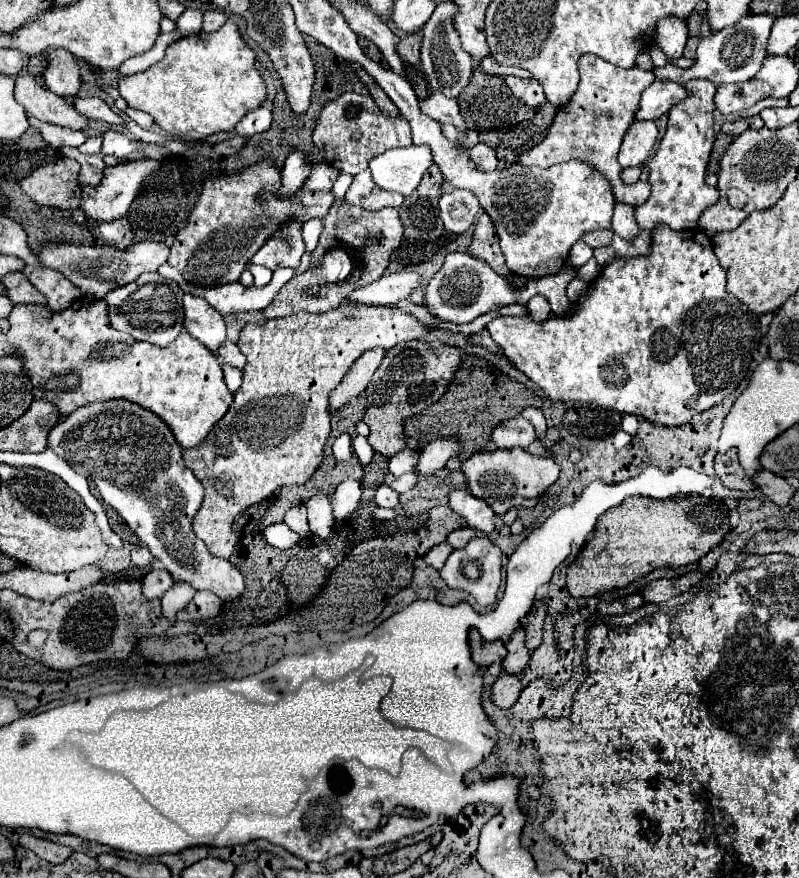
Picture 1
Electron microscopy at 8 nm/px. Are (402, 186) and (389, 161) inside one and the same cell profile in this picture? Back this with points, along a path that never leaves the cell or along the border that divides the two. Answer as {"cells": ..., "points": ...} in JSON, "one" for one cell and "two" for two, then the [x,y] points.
{"cells":"one","points":[[392,176]]}

